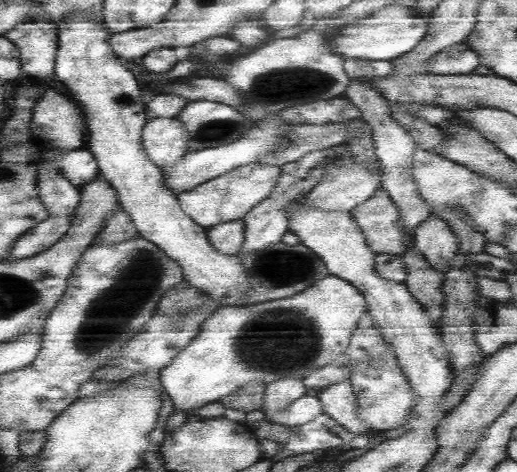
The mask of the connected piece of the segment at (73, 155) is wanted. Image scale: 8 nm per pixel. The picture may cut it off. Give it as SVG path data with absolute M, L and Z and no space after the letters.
M87 147L67 153L63 159L59 159L59 167L63 177L67 177L67 181L79 189L91 185L91 181L101 177L99 163L95 161L95 157Z

